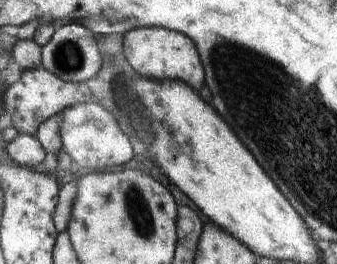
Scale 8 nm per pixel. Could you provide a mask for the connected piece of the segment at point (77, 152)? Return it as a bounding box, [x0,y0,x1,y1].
[59,99,137,170]

